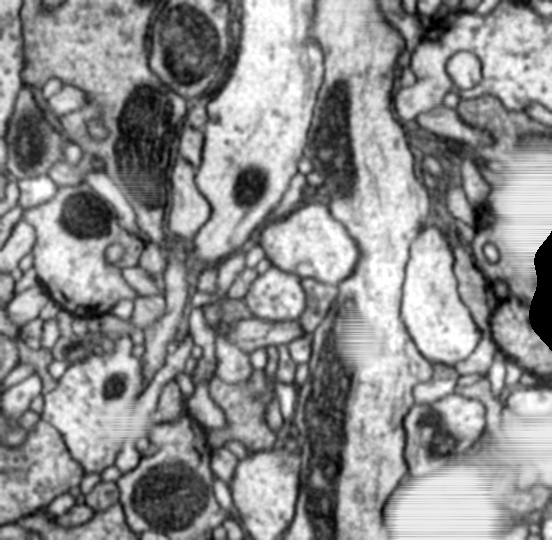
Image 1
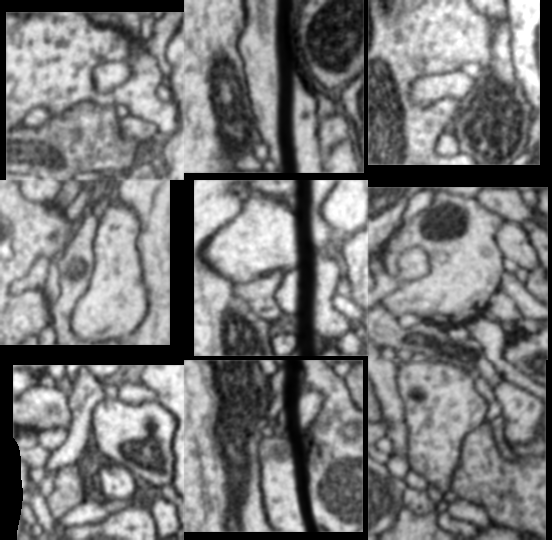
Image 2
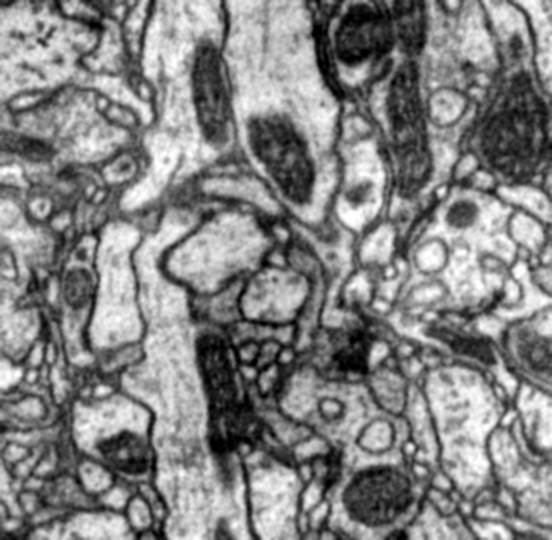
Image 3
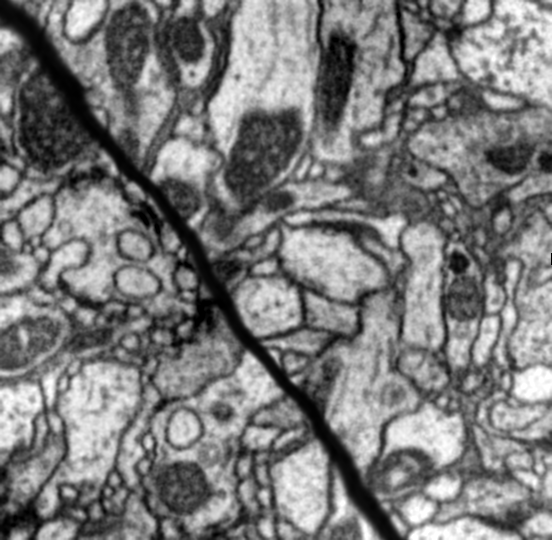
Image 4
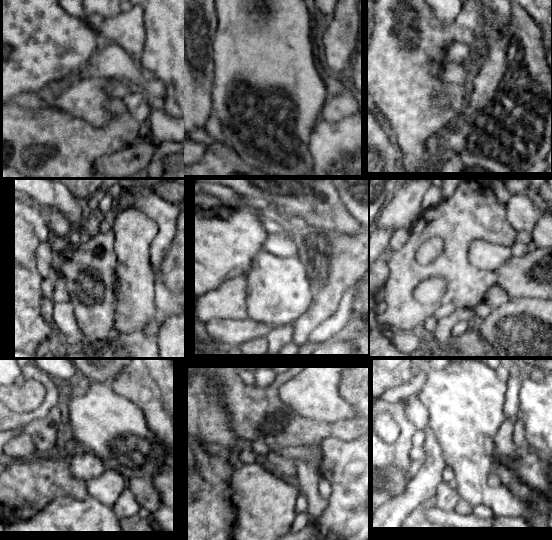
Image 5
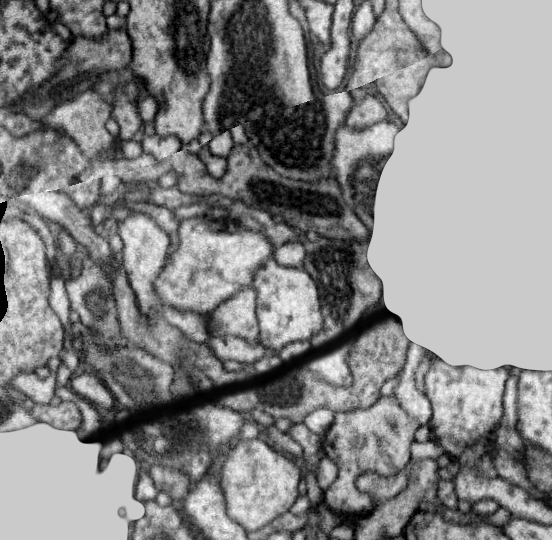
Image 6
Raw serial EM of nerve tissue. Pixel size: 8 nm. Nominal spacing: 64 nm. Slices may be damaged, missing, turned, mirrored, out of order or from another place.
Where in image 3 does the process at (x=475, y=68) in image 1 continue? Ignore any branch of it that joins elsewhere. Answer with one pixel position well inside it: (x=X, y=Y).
(x=109, y=57)

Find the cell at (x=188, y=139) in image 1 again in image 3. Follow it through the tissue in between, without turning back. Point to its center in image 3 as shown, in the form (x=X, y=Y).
(x=353, y=128)

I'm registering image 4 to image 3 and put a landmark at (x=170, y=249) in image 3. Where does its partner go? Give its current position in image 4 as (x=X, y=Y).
(x=371, y=257)

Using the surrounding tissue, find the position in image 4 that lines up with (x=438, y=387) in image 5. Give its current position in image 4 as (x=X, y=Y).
(x=129, y=392)

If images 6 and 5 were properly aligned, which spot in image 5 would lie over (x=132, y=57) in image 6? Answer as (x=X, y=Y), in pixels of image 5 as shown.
(x=147, y=43)

